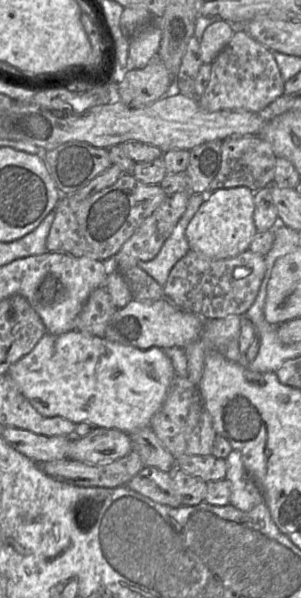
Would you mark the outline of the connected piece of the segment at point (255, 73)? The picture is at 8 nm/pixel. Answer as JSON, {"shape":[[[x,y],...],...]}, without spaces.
{"shape":[[[235,27],[229,43],[211,63],[210,81],[204,93],[196,99],[204,111],[245,110],[260,113],[284,94],[284,84],[273,52],[243,28]]]}

